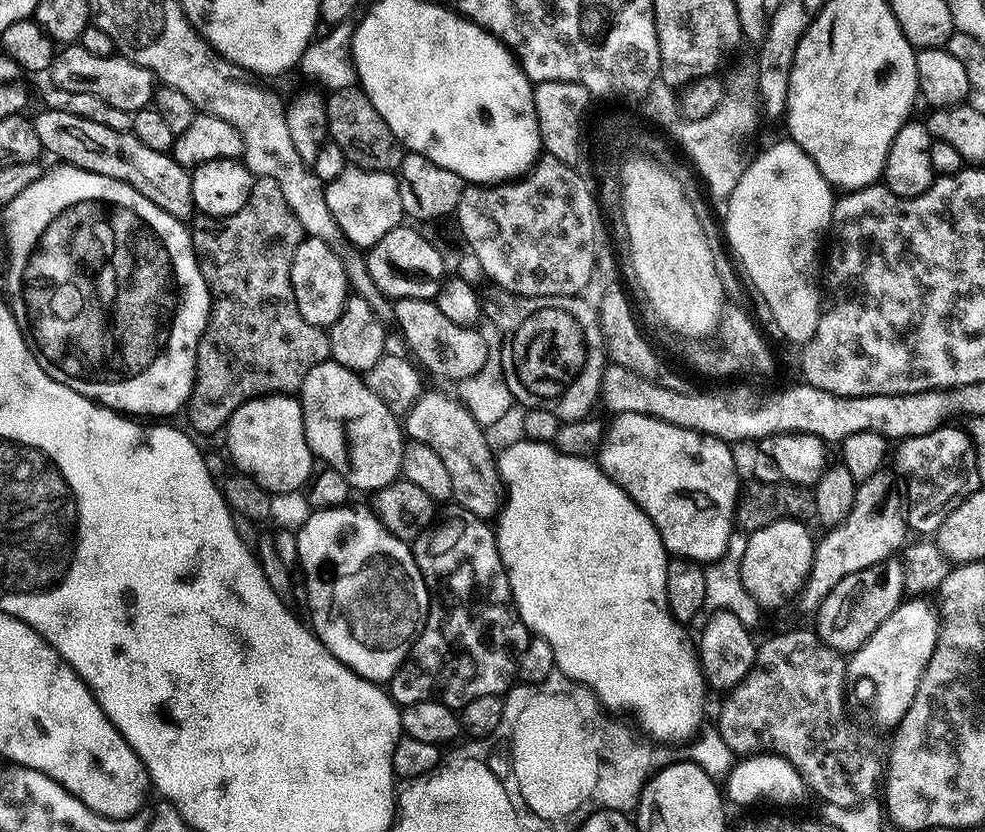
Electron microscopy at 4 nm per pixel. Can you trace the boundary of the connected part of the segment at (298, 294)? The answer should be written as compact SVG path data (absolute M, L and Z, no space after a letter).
M308 236L294 250L294 262L290 270L290 282L294 286L294 298L298 302L298 310L306 322L322 329L331 328L344 309L350 295L348 275L344 269L344 263L338 258L338 254L322 238Z

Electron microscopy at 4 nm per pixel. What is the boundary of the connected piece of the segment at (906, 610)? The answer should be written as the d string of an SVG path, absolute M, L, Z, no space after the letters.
M908 598L901 602L894 614L890 614L890 618L886 618L870 638L866 638L860 649L851 653L846 664L849 677L857 676L876 684L872 692L872 712L877 722L887 730L895 729L902 722L906 710L910 710L910 702L914 702L918 682L936 645L938 616L928 602L924 598Z

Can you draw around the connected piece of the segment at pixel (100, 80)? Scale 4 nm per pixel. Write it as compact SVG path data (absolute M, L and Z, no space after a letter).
M79 42L65 44L57 51L52 64L46 73L51 87L58 90L74 90L77 94L94 94L102 98L102 102L110 102L110 106L118 106L118 110L137 112L139 108L149 107L153 103L158 81L150 70L130 62L124 56L113 54L106 58L98 58L98 54L90 54Z

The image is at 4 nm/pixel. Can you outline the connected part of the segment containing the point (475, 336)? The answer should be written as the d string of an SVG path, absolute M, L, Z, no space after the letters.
M418 298L397 300L392 305L391 319L396 320L405 342L413 352L411 355L426 372L428 370L446 380L459 382L482 370L488 351L480 331L475 327L450 322L433 301Z

